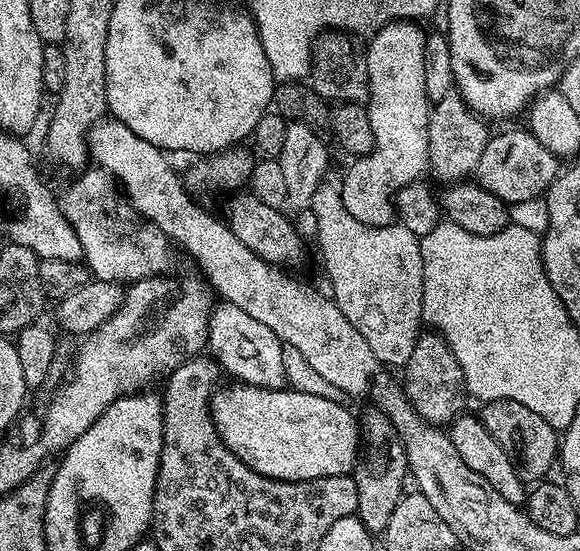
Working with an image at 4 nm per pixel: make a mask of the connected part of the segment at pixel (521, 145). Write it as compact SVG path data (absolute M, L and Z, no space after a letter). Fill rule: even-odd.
M527 128L509 130L506 134L494 133L489 139L487 148L483 148L483 156L479 156L479 164L475 171L475 180L487 192L506 200L522 200L540 198L559 177L559 159Z

